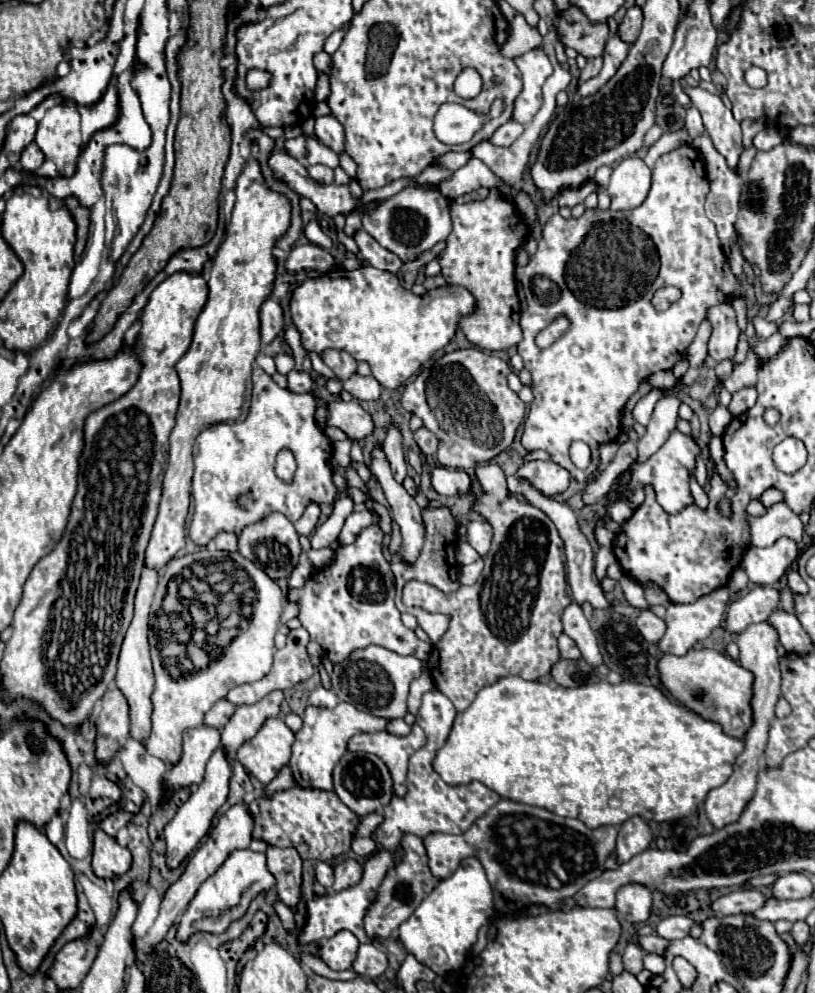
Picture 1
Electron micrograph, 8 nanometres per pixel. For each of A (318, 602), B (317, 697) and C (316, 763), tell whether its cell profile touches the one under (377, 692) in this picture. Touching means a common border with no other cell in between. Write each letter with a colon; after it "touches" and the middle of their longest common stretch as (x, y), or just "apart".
A: touches (384, 648)
B: touches (335, 694)
C: touches (363, 711)

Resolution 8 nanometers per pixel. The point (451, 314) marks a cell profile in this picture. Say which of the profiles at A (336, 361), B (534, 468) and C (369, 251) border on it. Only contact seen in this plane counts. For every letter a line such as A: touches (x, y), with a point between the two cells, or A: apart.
A: touches (339, 350)
B: apart
C: touches (379, 269)

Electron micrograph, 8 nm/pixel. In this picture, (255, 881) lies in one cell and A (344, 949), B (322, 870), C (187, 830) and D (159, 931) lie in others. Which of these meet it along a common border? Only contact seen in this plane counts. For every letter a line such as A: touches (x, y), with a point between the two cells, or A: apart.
A: apart
B: apart
C: apart
D: touches (208, 877)

